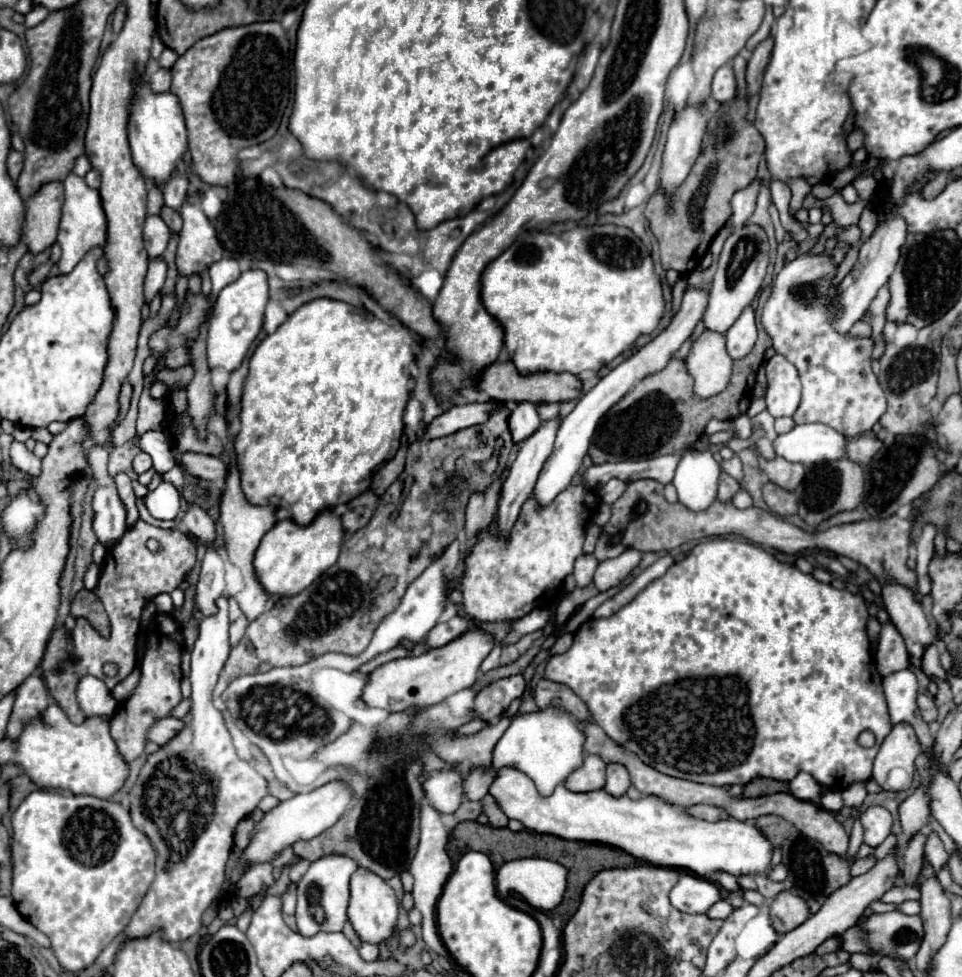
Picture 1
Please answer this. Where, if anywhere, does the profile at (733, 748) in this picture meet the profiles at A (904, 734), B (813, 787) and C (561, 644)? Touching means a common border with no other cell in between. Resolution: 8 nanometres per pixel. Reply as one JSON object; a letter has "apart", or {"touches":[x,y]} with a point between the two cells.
{"A":{"touches":[878,750]},"B":{"touches":[811,775]},"C":{"touches":[568,649]}}

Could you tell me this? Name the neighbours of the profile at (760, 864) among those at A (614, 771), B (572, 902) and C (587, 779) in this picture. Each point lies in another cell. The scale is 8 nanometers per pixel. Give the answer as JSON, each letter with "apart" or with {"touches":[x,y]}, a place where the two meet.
{"A":{"touches":[613,795]},"B":{"touches":[579,840]},"C":{"touches":[581,792]}}

